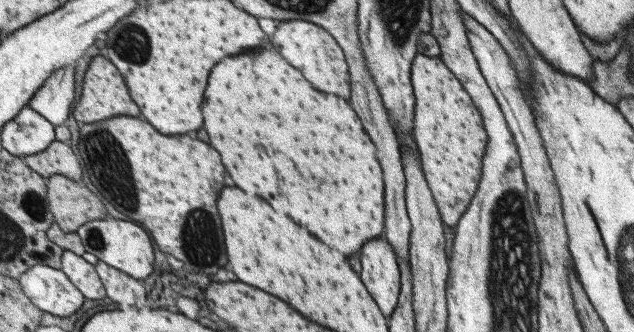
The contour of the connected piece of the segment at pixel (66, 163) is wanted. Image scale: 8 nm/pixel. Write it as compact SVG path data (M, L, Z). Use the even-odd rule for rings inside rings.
M59 139L53 141L45 152L29 155L24 160L47 179L56 174L62 174L77 182L81 182L83 178L83 168L77 160L77 154L73 152L70 144Z

